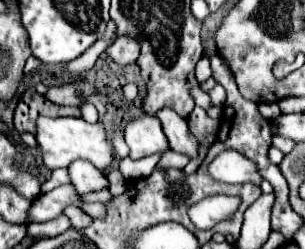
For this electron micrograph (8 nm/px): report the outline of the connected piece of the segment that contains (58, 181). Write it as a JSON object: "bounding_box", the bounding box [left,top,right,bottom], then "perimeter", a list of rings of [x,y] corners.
{"bounding_box":[42,168,70,192],"perimeter":[[[58,168],[58,170],[52,172],[52,178],[42,186],[42,192],[48,192],[48,190],[52,190],[56,186],[62,186],[62,184],[68,184],[68,182],[70,182],[68,172],[64,168]]]}

